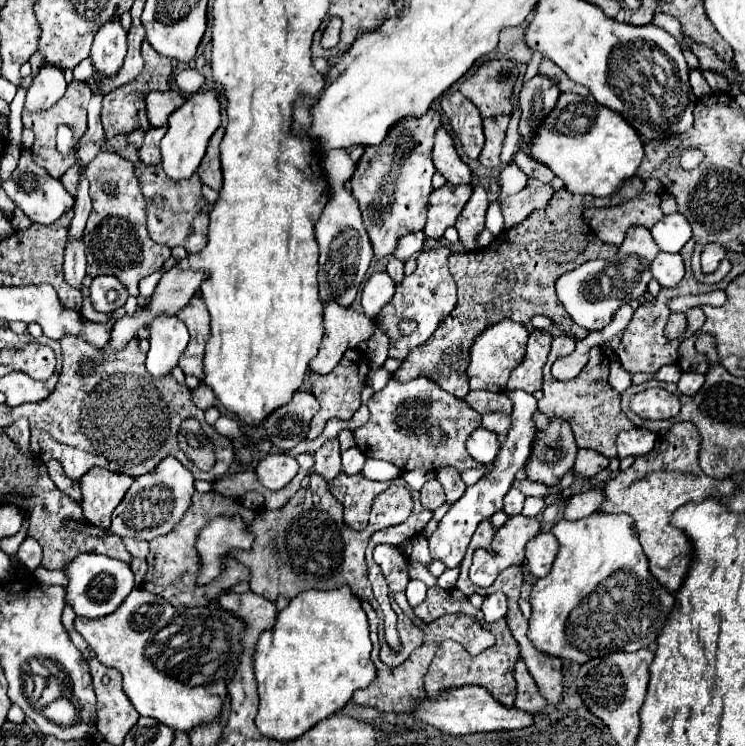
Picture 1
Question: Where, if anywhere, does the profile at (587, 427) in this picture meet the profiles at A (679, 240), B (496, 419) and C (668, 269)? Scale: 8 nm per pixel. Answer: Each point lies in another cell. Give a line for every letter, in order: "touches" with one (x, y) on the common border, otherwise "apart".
A: apart
B: apart
C: apart

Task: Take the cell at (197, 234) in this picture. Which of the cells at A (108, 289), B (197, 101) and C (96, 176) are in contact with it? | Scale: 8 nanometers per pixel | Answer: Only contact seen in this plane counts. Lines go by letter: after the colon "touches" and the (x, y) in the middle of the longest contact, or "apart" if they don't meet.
A: apart
B: touches (172, 178)
C: touches (146, 211)

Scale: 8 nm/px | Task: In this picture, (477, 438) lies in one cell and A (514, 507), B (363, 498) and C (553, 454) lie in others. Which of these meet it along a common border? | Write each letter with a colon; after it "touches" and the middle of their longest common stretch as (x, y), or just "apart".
A: apart
B: apart
C: apart

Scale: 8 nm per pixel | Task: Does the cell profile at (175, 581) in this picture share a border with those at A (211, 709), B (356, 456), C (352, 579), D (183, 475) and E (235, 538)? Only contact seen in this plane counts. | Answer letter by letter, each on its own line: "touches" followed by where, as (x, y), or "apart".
A: touches (170, 602)
B: apart
C: touches (246, 564)
D: touches (178, 521)
E: touches (223, 558)

